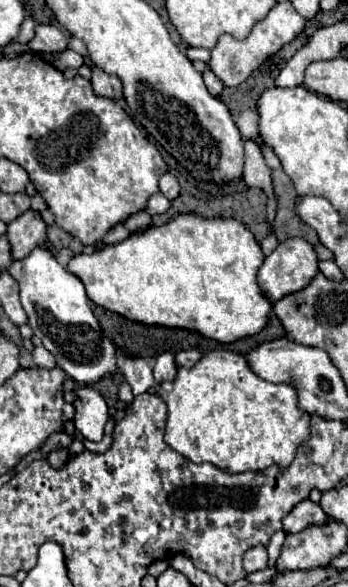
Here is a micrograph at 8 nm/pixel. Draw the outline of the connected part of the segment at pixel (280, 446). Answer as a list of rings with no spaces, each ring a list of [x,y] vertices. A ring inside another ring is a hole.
[[[225,349],[205,353],[193,369],[179,369],[175,381],[161,383],[159,397],[167,403],[165,441],[193,463],[211,463],[217,469],[229,469],[229,473],[263,471],[269,465],[285,469],[293,461],[299,445],[309,439],[311,417],[305,411],[299,411],[293,387],[259,379],[241,353]]]

